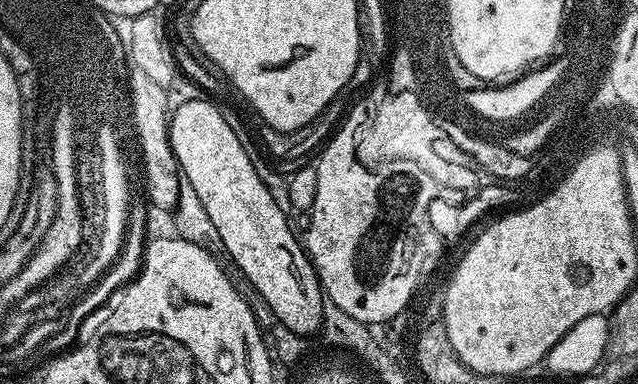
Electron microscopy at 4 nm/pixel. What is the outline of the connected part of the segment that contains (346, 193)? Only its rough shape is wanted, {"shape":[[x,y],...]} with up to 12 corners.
{"shape":[[335,144],[315,165],[305,249],[332,306],[367,301],[351,277],[355,217],[371,217],[375,177],[335,173]]}

